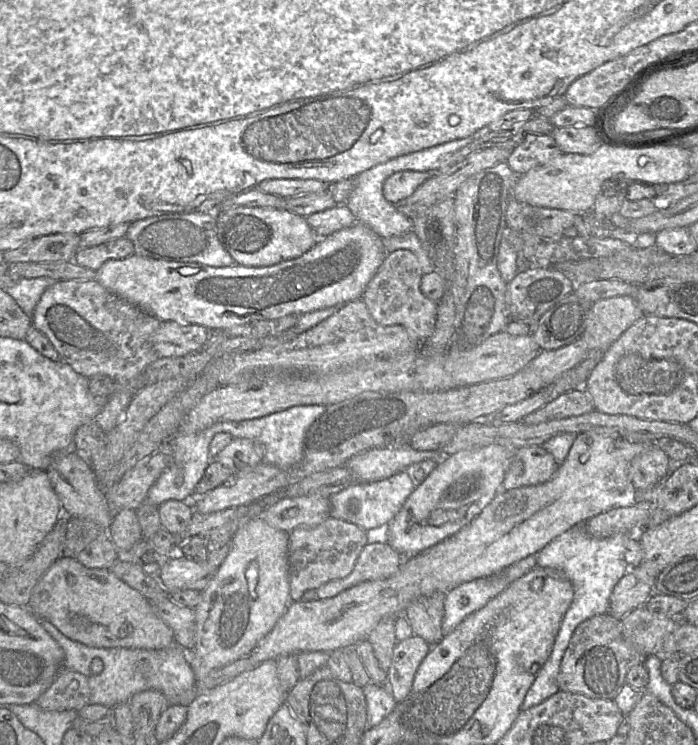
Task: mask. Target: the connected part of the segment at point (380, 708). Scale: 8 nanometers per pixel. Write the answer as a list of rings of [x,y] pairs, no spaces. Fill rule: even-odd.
[[[369,683],[362,690],[367,704],[367,726],[372,728],[391,713],[396,701],[386,685]]]

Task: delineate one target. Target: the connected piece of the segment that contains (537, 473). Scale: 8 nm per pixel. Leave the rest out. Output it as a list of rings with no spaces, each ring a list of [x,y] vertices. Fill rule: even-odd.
[[[542,445],[514,449],[502,482],[504,490],[539,485],[550,480],[559,464]]]

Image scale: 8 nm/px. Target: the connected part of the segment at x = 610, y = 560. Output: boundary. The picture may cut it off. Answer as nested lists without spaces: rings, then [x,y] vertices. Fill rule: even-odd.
[[[580,523],[553,539],[534,555],[538,566],[560,570],[569,578],[574,588],[574,597],[561,621],[551,654],[527,691],[521,710],[541,704],[560,690],[558,675],[561,661],[576,627],[593,616],[608,613],[612,591],[630,569],[624,555],[628,538],[626,534],[616,534],[604,539],[594,538],[587,533],[584,523]]]

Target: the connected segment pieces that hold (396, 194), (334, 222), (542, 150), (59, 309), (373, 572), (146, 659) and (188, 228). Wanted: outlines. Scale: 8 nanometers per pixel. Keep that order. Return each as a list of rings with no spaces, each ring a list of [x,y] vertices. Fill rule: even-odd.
[[[400,171],[388,177],[383,184],[383,197],[396,205],[412,195],[415,190],[430,178],[428,172]]]
[[[338,205],[311,214],[306,221],[317,238],[326,238],[338,230],[353,226],[356,218],[346,205]]]
[[[551,134],[530,135],[513,150],[506,162],[520,176],[559,154],[561,151]]]
[[[96,280],[55,281],[44,291],[37,303],[32,314],[32,323],[50,340],[62,361],[87,378],[103,374],[125,384],[160,358],[152,343],[152,336],[162,321],[109,291]]]
[[[385,528],[367,531],[369,541],[362,549],[351,573],[317,588],[319,599],[332,598],[360,583],[387,579],[398,572],[403,556],[387,542]]]
[[[47,619],[39,620],[62,648],[63,667],[87,677],[90,687],[89,704],[101,704],[112,709],[116,705],[128,703],[134,694],[146,690],[161,692],[171,705],[189,706],[197,697],[196,679],[188,664],[187,651],[178,645],[160,650],[89,647],[65,636]],[[96,658],[103,662],[103,670],[99,674],[93,674],[90,670],[90,664]]]
[[[180,212],[157,215],[129,224],[125,236],[133,243],[135,255],[177,262],[199,263],[212,267],[235,264],[217,235],[215,212]]]

